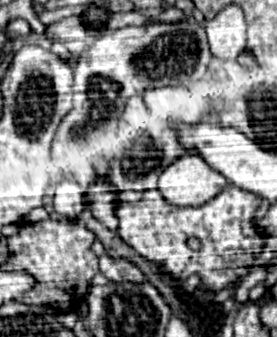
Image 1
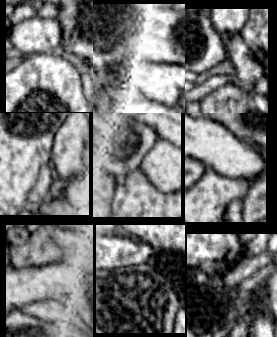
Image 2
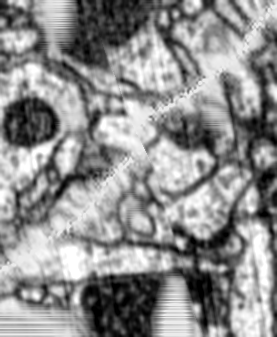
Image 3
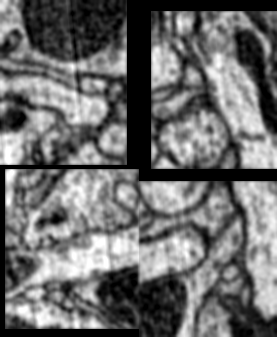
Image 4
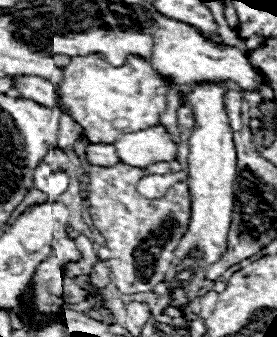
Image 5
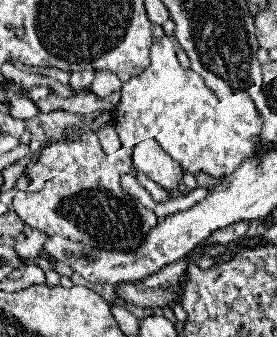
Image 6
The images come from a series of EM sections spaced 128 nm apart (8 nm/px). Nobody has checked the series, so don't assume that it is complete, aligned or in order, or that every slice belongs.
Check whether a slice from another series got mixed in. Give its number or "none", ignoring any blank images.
none

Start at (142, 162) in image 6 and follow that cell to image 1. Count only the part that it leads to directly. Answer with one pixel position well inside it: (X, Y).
(188, 183)

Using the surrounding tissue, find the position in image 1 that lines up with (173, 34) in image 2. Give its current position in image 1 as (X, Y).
(167, 41)

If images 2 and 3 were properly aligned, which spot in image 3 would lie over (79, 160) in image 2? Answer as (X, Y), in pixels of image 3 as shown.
(79, 175)

